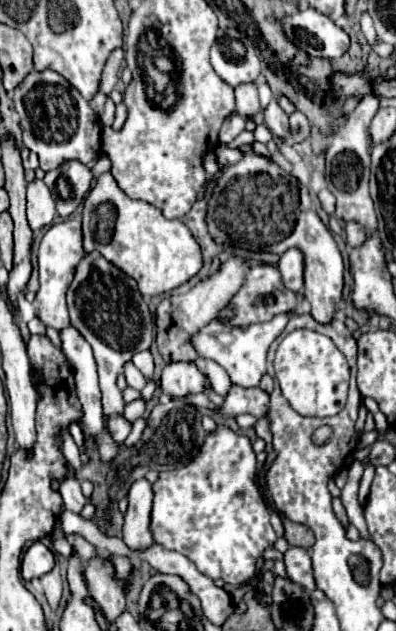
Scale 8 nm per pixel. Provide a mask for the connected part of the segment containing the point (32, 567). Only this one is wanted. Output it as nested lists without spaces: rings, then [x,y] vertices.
[[[36,541],[24,553],[24,559],[22,559],[22,577],[26,581],[30,581],[34,577],[46,575],[48,571],[52,571],[52,567],[54,567],[54,553],[46,545]]]

